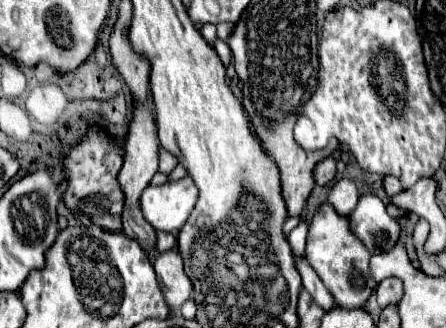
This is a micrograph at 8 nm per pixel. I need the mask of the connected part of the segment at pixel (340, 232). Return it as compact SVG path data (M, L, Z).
M324 203L312 219L306 241L306 259L330 289L338 307L360 309L378 285L378 281L368 271L370 251L360 243L360 239L356 239L356 235L352 235L348 217L338 215L330 203Z

